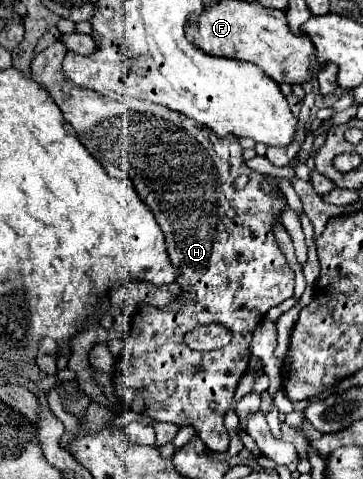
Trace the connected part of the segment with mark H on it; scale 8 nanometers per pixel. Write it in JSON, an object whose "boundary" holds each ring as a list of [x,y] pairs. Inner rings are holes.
{"boundary":[[[55,41],[51,47],[37,53],[31,61],[31,77],[55,99],[65,119],[77,131],[83,147],[103,165],[103,169],[111,177],[117,175],[133,181],[139,199],[153,211],[161,231],[165,233],[169,259],[175,267],[181,269],[181,297],[167,309],[145,307],[133,317],[133,325],[123,351],[127,357],[127,375],[115,373],[115,391],[127,409],[139,415],[147,415],[153,421],[191,425],[209,449],[223,453],[229,449],[229,433],[223,425],[223,417],[231,407],[239,379],[249,369],[249,345],[253,331],[271,307],[293,295],[295,273],[271,231],[275,215],[281,215],[283,199],[271,193],[263,193],[261,179],[267,179],[275,189],[279,189],[279,185],[269,175],[263,177],[245,165],[243,147],[239,145],[237,137],[229,135],[219,139],[197,121],[167,107],[143,105],[139,109],[129,109],[114,99],[89,89],[81,89],[71,81],[61,79],[61,57],[65,53],[67,47],[61,45],[61,41]],[[243,173],[249,175],[249,183],[243,191],[237,191],[233,185],[235,179]],[[207,323],[219,323],[227,327],[233,333],[231,343],[215,351],[189,349],[183,341],[185,333]]]}

